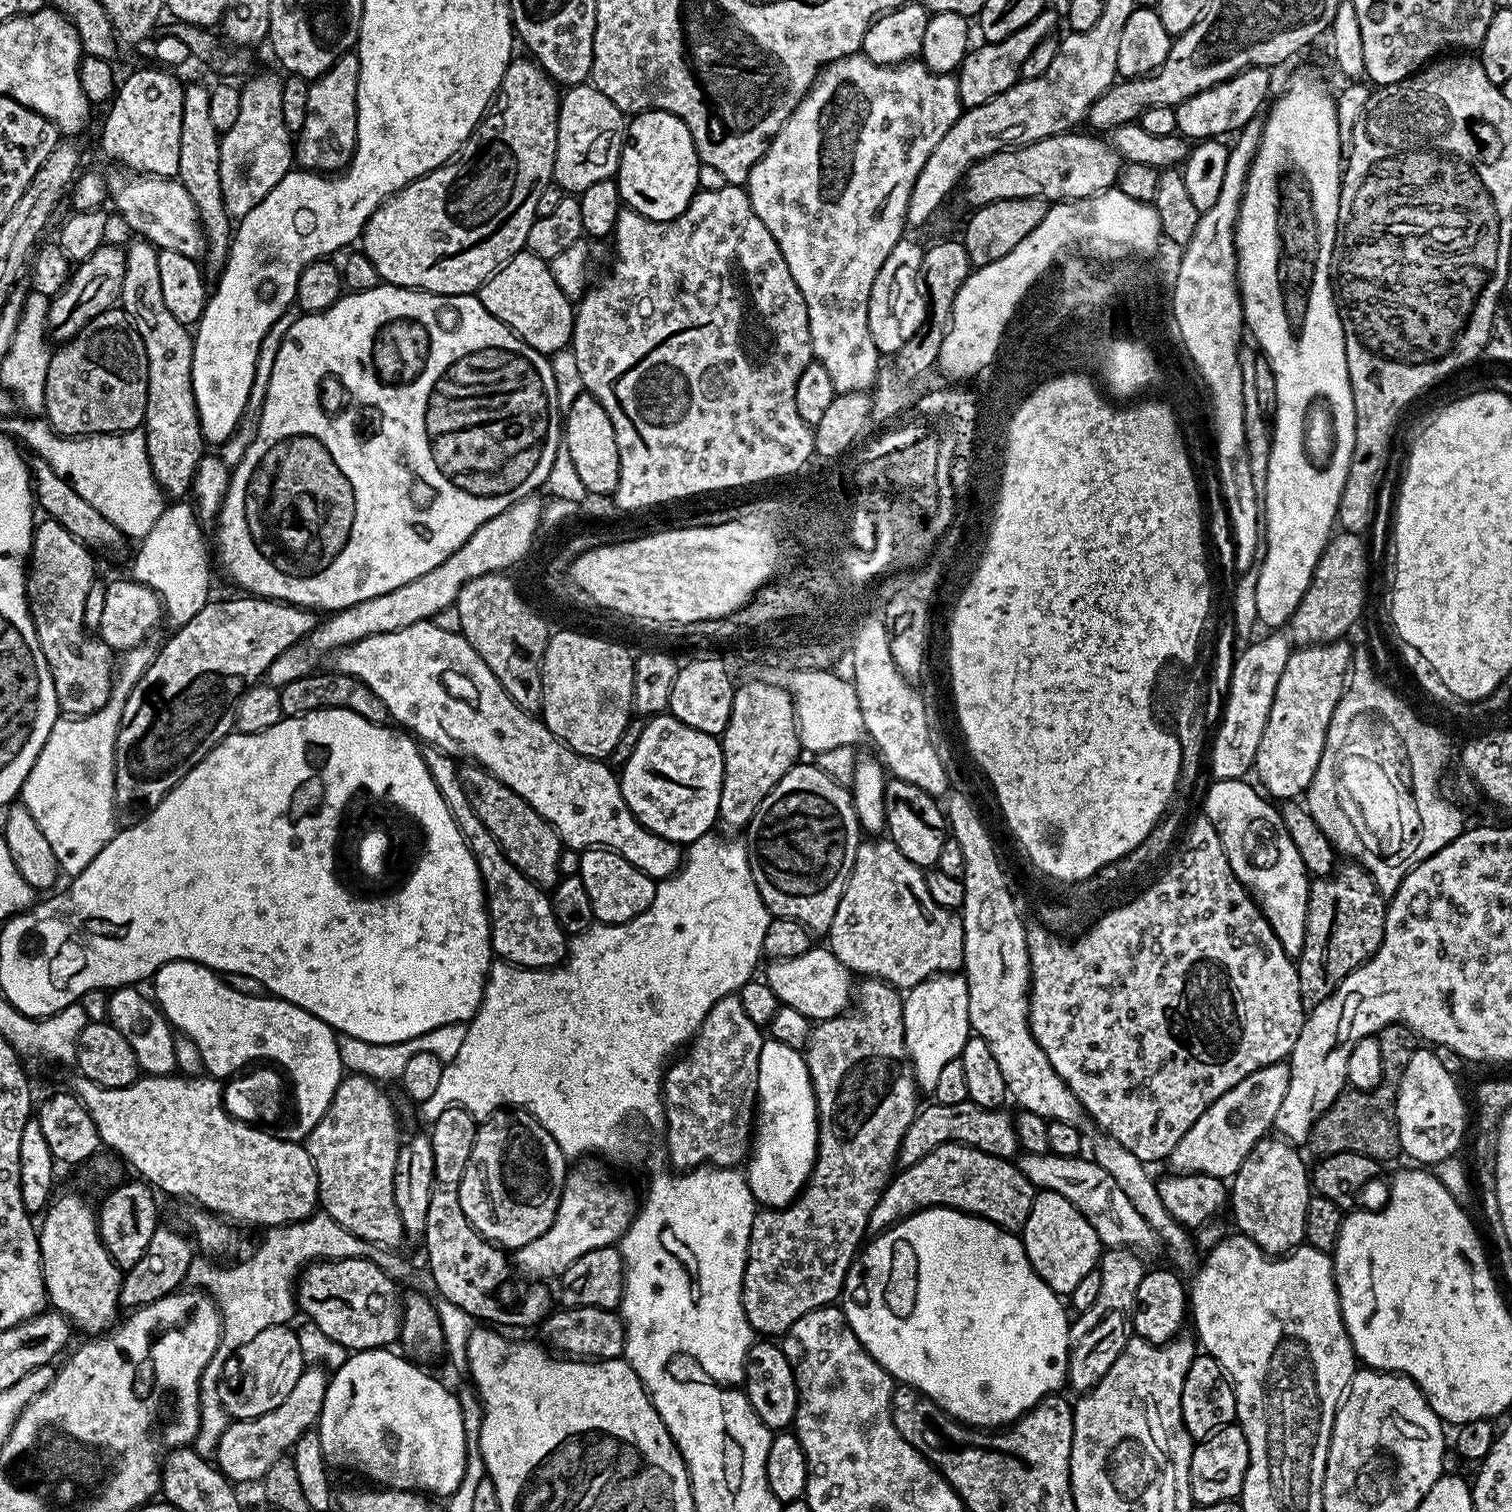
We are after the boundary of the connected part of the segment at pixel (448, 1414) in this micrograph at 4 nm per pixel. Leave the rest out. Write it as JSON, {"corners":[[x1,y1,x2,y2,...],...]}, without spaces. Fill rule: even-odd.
{"corners":[[387,1347,382,1348,368,1348,364,1352,353,1351,349,1355,345,1364,342,1367,335,1369,331,1373,328,1381,328,1389,326,1390,326,1398,324,1405,320,1411,320,1418,318,1421,318,1431,320,1434,320,1441,322,1442,322,1454,325,1460,333,1469,349,1468,352,1472,357,1472,360,1476,365,1476,365,1481,371,1482,376,1486,383,1486,384,1488,398,1488,401,1490,415,1490,421,1494,433,1494,437,1492,441,1498,447,1498,454,1494,454,1490,458,1490,458,1486,464,1477,466,1470,466,1462,468,1461,468,1450,470,1441,466,1438,464,1433,464,1422,466,1413,460,1409,460,1404,456,1401,456,1396,443,1384,440,1380,435,1380,431,1376,431,1371,425,1370,421,1365,411,1361,403,1354,388,1352]]}

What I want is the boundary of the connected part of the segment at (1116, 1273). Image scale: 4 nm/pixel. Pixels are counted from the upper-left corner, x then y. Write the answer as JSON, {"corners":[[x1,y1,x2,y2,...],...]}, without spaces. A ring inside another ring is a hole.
{"corners":[[1108,1248,1098,1261,1098,1270,1102,1274,1098,1299,1094,1301,1094,1306,1090,1306,1090,1310,1082,1312,1078,1320,1070,1324,1068,1330,1066,1384,1076,1394,1088,1392,1103,1378,1104,1369,1114,1366,1118,1354,1122,1354,1133,1335,1132,1314,1136,1311,1138,1286,1146,1271,1146,1265,1139,1258,1131,1248]]}

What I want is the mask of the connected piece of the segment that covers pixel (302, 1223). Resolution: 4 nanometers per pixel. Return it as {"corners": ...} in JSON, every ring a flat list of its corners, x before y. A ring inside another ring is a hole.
{"corners":[[317,1210,312,1213,312,1215,307,1216,304,1220,296,1220,292,1224,282,1224,274,1228,269,1228,267,1231,263,1233,265,1236,261,1238,260,1245,257,1246,256,1249,253,1250,252,1253,249,1254,245,1260,240,1260,237,1264,220,1264,224,1262,217,1262,215,1259,209,1258,204,1254,196,1254,193,1255,192,1261,190,1262,190,1270,188,1271,188,1279,187,1283,189,1285,195,1286,197,1289,203,1290,208,1293,209,1296,212,1297,213,1300,216,1301,219,1309,220,1309,220,1319,222,1321,222,1327,220,1329,220,1345,218,1346,218,1350,215,1354,210,1358,210,1362,206,1366,206,1370,200,1376,200,1429,198,1430,198,1434,196,1435,194,1441,194,1447,198,1455,203,1456,205,1458,211,1457,213,1453,215,1453,216,1447,218,1446,218,1442,222,1438,222,1434,228,1429,230,1423,230,1417,228,1411,224,1409,222,1406,222,1402,220,1401,220,1382,224,1379,226,1375,226,1369,224,1369,224,1363,231,1361,233,1357,239,1353,239,1350,242,1346,246,1346,246,1342,251,1342,254,1338,254,1334,262,1334,262,1330,266,1330,270,1326,278,1326,279,1324,288,1324,291,1321,292,1315,297,1315,298,1305,296,1302,296,1294,294,1291,294,1285,297,1283,298,1277,301,1271,308,1267,309,1264,313,1262,319,1262,321,1260,346,1260,349,1258,363,1258,365,1260,373,1260,376,1265,381,1268,386,1275,391,1276,393,1280,400,1282,403,1281,404,1275,406,1274,406,1264,408,1262,404,1256,396,1256,395,1251,389,1250,387,1248,382,1248,378,1244,371,1244,370,1242,366,1242,362,1238,358,1238,354,1234,350,1234,350,1230,346,1230,343,1228,341,1224,338,1222,334,1222,334,1218,330,1218,327,1212,323,1210]]}

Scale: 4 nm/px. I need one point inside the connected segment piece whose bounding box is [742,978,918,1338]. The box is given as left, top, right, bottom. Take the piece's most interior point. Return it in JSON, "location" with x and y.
{"location":[798,1256]}

